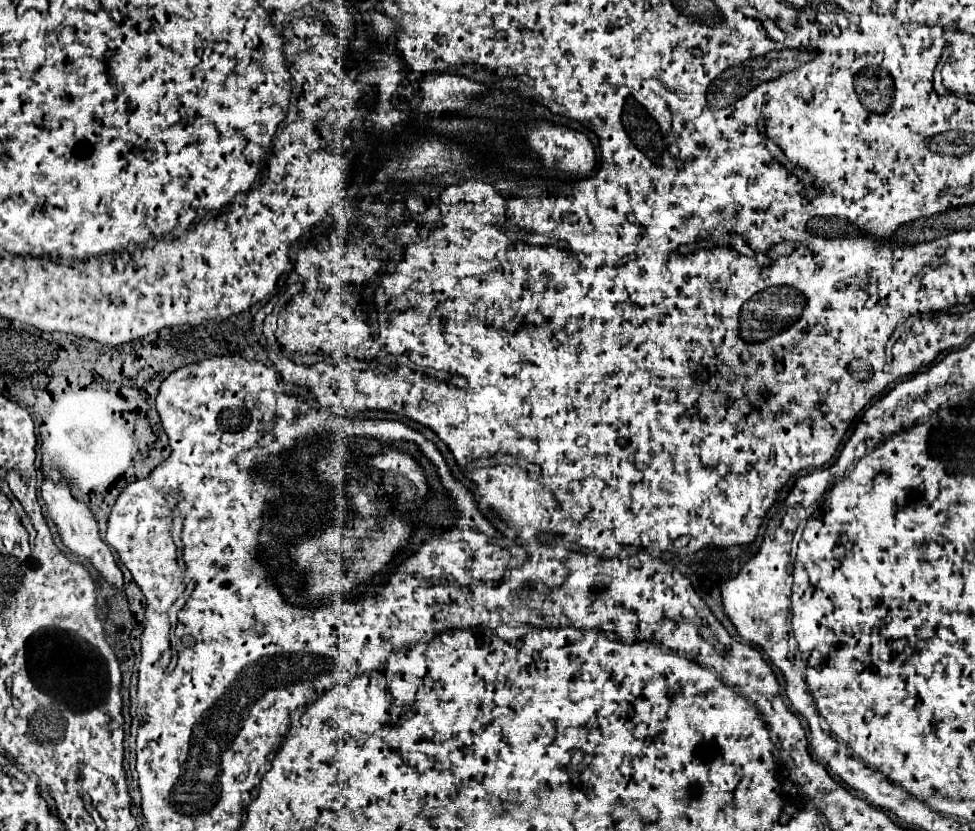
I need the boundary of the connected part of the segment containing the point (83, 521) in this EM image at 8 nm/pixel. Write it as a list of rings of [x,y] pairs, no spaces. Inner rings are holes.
[[[48,478],[44,480],[40,492],[42,492],[42,498],[44,498],[44,502],[46,502],[48,514],[50,514],[52,522],[54,522],[56,528],[58,528],[58,534],[60,534],[60,538],[62,538],[62,544],[64,544],[74,556],[88,560],[88,562],[100,572],[100,576],[102,576],[108,584],[112,584],[114,588],[122,588],[122,570],[116,566],[110,548],[102,542],[100,534],[98,534],[98,524],[96,524],[92,512],[88,510],[88,506],[82,504],[82,502],[78,502],[78,500],[74,500],[72,494],[70,494],[70,488],[68,488],[66,484],[54,484],[54,482],[48,480]]]

